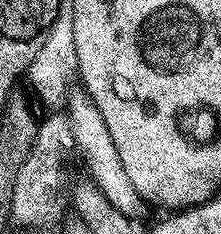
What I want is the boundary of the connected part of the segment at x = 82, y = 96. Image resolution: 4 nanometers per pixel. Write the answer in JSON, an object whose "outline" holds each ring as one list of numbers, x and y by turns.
{"outline":[[82,87,71,88,64,105,68,110,77,154,80,156,80,161,82,157,87,171,90,172,89,180,113,207,125,213,133,213,139,203,142,203,142,199,136,187,132,187,132,179,128,179,128,174,124,171,124,163,120,163,120,155,116,152,116,143,112,143,112,135,108,135,104,115,100,115,96,103]]}

